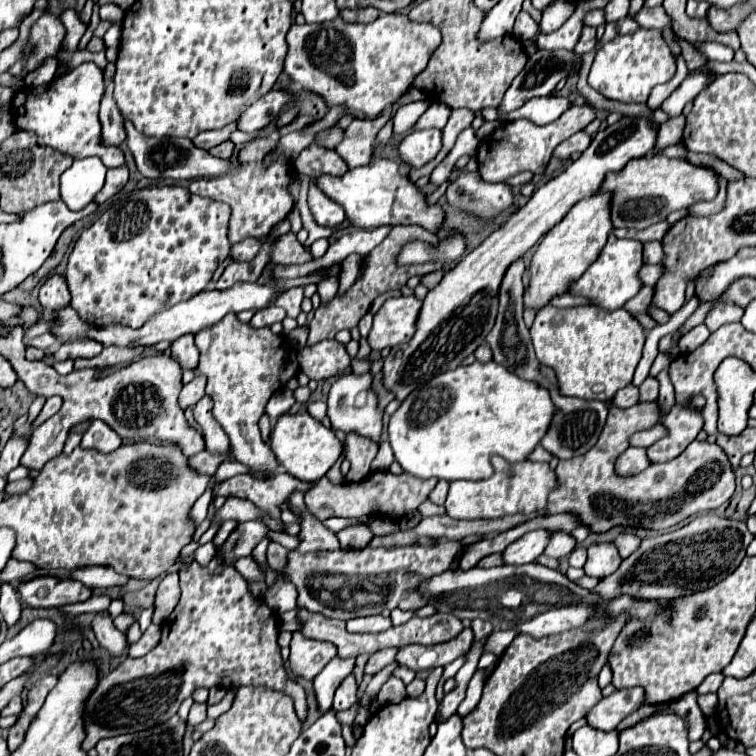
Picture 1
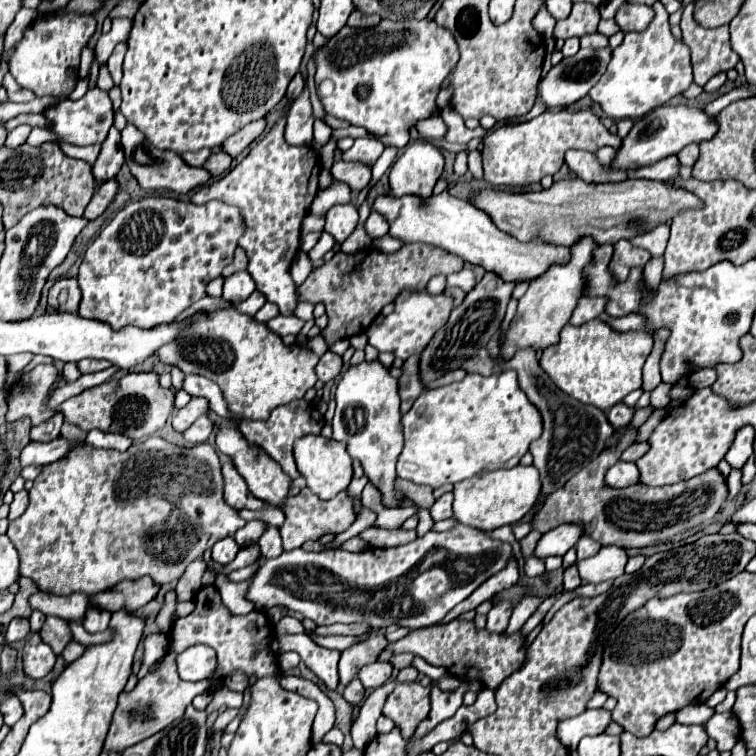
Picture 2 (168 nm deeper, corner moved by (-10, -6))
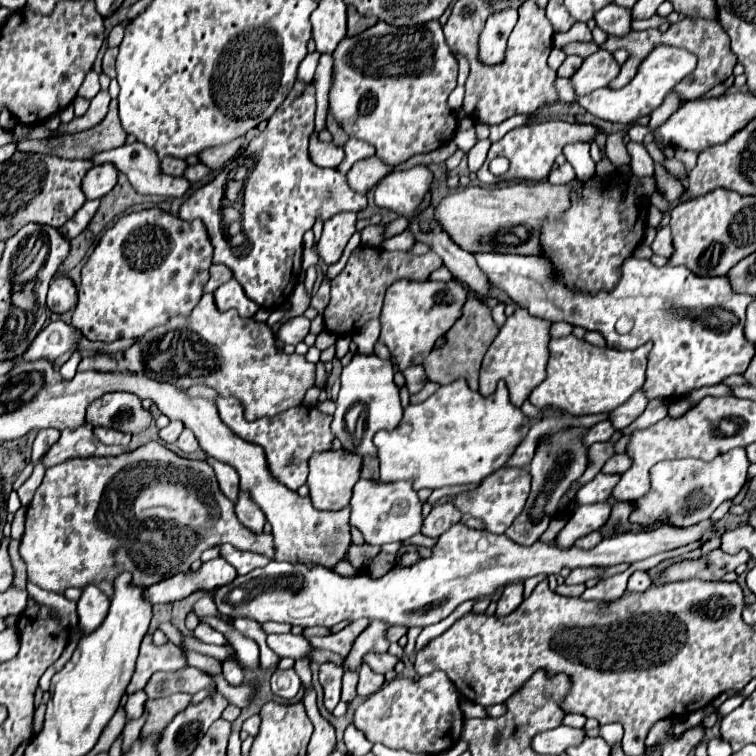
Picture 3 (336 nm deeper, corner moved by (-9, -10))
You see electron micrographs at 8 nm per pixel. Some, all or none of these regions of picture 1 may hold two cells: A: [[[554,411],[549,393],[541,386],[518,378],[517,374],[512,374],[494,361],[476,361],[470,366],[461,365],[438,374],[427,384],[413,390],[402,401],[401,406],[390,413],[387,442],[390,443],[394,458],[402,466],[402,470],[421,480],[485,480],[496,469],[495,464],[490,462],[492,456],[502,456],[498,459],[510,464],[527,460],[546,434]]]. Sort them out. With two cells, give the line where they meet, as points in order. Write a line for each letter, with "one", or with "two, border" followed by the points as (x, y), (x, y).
A: one

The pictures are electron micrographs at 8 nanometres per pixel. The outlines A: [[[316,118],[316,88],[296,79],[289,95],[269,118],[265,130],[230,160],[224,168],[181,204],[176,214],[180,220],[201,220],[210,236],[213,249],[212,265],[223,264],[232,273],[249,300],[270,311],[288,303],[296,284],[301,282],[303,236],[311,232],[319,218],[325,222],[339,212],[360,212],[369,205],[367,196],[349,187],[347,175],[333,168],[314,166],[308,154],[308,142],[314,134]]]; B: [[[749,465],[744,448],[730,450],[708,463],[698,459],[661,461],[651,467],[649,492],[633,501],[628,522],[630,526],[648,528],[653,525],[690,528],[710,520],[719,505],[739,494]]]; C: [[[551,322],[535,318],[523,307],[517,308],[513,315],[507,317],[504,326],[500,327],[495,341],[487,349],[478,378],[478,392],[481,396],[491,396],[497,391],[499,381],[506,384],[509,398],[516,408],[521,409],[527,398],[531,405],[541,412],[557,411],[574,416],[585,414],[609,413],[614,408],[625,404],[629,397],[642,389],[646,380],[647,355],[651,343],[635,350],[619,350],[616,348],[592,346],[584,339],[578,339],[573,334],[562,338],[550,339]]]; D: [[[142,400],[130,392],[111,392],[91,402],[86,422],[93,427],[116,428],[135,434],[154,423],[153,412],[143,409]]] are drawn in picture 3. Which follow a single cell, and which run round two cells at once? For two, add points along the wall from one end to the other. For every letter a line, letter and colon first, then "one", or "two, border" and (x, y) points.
A: one
B: one
C: two, border (550, 339), (547, 344), (548, 357), (545, 365), (545, 378), (528, 395), (529, 397)
D: one

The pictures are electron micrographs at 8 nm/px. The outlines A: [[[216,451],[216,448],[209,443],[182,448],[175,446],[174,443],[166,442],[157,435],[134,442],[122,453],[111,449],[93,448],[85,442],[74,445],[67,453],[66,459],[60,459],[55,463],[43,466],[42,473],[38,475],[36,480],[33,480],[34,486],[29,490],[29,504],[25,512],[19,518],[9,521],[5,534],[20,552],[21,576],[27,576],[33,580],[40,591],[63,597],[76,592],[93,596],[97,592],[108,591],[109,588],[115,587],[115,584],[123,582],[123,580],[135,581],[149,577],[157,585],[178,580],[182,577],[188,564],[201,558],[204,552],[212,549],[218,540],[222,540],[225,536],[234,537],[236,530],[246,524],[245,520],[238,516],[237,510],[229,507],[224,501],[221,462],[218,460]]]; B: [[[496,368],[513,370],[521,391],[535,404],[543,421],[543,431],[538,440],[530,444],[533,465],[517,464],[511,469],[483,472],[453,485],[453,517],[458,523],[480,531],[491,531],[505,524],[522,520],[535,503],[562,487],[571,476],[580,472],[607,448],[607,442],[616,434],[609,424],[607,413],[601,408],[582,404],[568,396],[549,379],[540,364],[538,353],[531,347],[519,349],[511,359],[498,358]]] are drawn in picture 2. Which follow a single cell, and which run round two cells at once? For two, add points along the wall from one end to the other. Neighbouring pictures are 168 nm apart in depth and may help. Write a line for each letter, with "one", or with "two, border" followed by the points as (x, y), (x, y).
A: one
B: two, border (533, 465), (539, 474), (541, 481), (540, 494), (542, 496)

